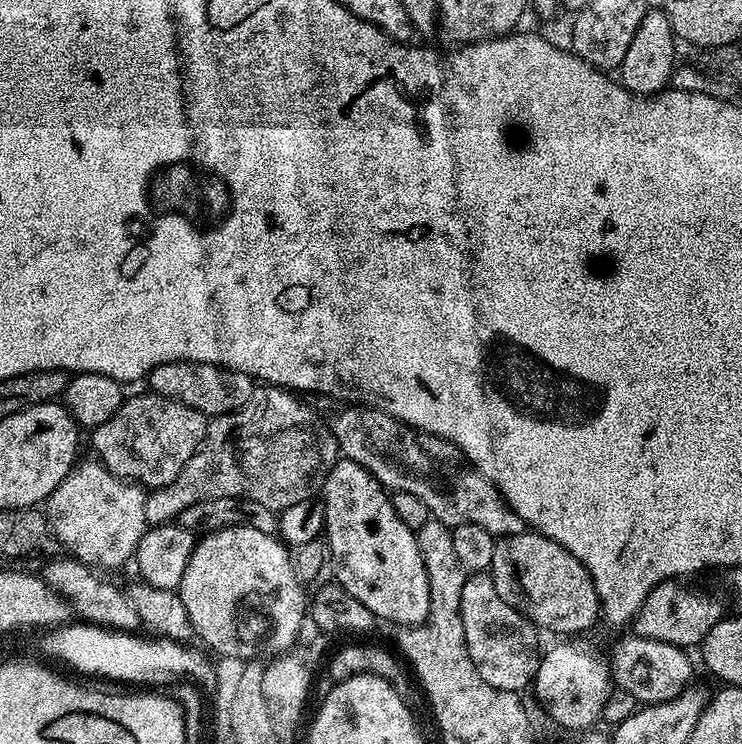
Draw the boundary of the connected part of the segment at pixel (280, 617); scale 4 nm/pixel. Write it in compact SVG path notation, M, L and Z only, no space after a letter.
M230 526L224 530L203 533L197 539L194 550L190 554L190 562L186 566L186 574L182 574L182 582L178 591L182 598L182 606L186 606L186 614L190 614L193 633L198 637L198 640L200 636L199 643L201 645L213 653L216 651L217 657L229 656L234 662L249 662L257 658L275 658L297 646L300 640L298 639L300 627L303 626L304 620L306 624L306 613L310 608L310 596L307 591L304 593L303 587L305 588L305 585L296 572L293 553L275 535L262 534L262 530L250 530L250 526Z

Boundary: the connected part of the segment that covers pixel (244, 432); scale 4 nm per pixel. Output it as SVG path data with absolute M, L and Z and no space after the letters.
M257 386L250 402L246 402L242 410L211 417L204 441L198 446L190 462L182 466L178 478L174 478L174 482L166 486L151 489L145 495L148 524L155 526L175 521L182 510L186 510L186 506L194 506L194 502L202 502L206 498L254 498L254 502L270 506L270 510L277 514L294 502L313 499L323 489L324 479L336 465L341 450L329 421L323 420L304 400L307 399L286 388Z

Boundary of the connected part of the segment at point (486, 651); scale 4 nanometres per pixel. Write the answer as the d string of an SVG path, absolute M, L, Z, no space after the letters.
M472 574L465 579L460 613L462 634L466 634L466 650L478 674L498 690L523 693L524 687L535 681L542 655L536 625L514 610L514 606L494 590L494 582L488 574Z

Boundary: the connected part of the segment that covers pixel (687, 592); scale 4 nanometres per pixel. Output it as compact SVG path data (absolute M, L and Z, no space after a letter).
M665 580L649 594L636 615L635 635L673 644L685 650L692 650L695 644L696 647L703 645L708 631L718 621L725 619L726 611L724 612L718 597L711 596L708 592L695 592L684 584L687 583Z

